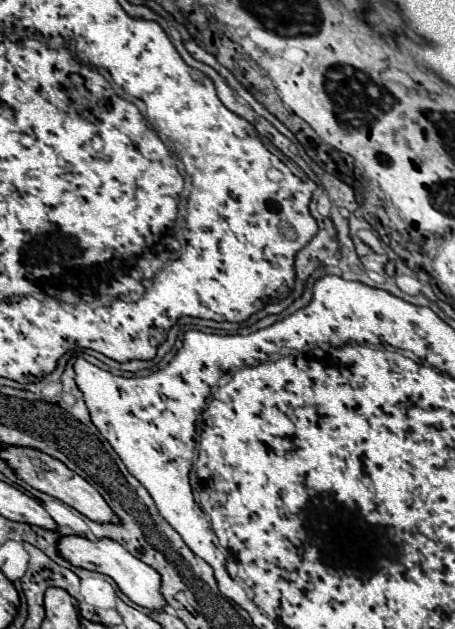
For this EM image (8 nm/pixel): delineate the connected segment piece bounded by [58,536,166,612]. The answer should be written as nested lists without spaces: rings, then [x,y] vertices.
[[[64,536],[60,538],[58,542],[58,550],[62,554],[62,558],[66,558],[70,564],[74,566],[80,566],[80,568],[86,568],[86,570],[92,570],[92,572],[100,572],[100,574],[106,574],[110,576],[118,588],[136,604],[136,606],[142,606],[142,608],[148,608],[152,612],[164,612],[166,608],[166,600],[160,592],[160,574],[150,568],[148,564],[140,562],[136,556],[132,556],[124,546],[120,546],[118,542],[114,540],[88,540],[88,538],[82,538],[82,536]]]

